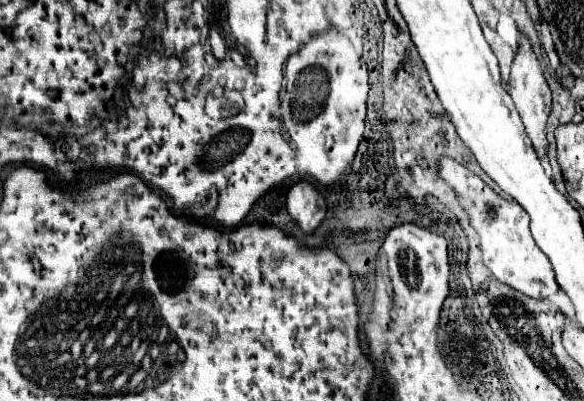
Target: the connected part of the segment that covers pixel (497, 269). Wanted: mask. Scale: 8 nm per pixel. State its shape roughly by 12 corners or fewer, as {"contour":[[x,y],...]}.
{"contour":[[440,159],[482,239],[484,265],[532,299],[558,293],[528,213]]}

